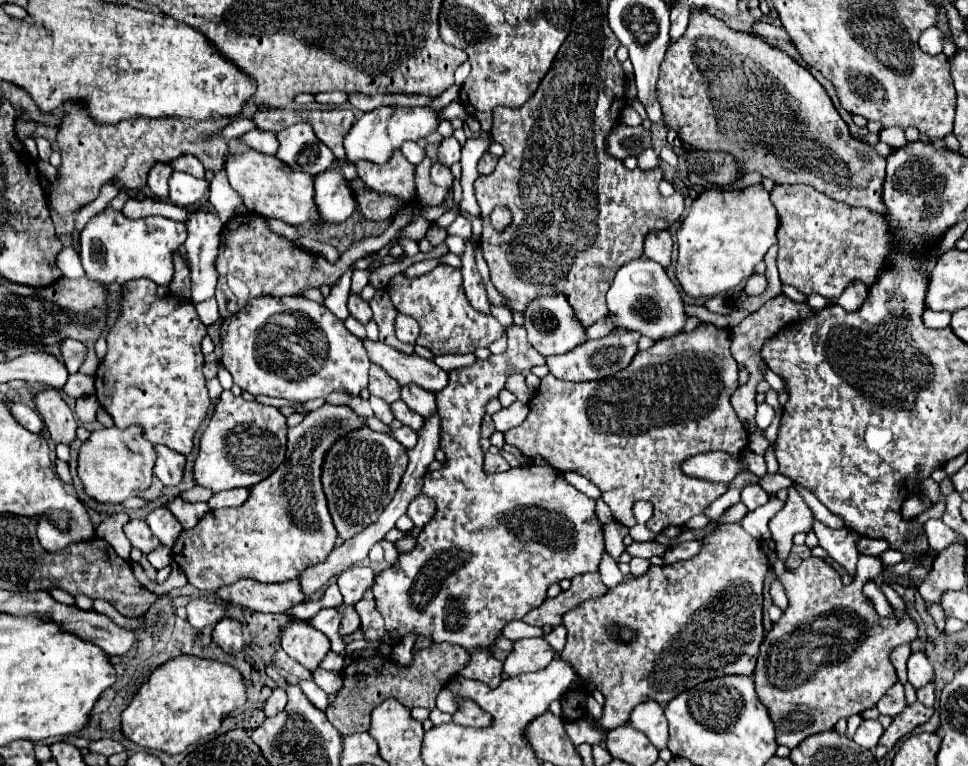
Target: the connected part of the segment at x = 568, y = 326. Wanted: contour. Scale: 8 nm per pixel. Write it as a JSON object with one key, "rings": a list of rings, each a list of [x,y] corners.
{"rings":[[[550,295],[550,297],[534,299],[528,305],[524,319],[526,319],[524,327],[528,331],[528,341],[544,357],[566,353],[586,341],[584,327],[580,327],[580,323],[576,323],[576,317],[572,315],[572,307],[568,307],[568,299],[564,299],[564,295]]]}

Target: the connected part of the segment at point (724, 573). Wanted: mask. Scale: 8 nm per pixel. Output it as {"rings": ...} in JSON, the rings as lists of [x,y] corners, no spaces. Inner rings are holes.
{"rings":[[[740,523],[718,525],[712,533],[704,535],[702,551],[692,559],[672,565],[650,565],[650,569],[618,587],[612,587],[604,597],[584,601],[580,607],[564,615],[568,629],[568,641],[560,653],[562,661],[568,661],[584,681],[596,685],[604,695],[602,717],[594,721],[598,729],[616,729],[626,725],[632,709],[644,701],[656,701],[666,705],[670,699],[698,683],[724,675],[752,675],[760,645],[764,641],[762,631],[762,583],[768,573],[768,557],[762,553],[762,543],[748,535]],[[722,599],[722,613],[698,613],[714,607]],[[690,623],[690,635],[678,635]],[[610,625],[626,625],[636,631],[632,643],[614,641],[608,635]]]}

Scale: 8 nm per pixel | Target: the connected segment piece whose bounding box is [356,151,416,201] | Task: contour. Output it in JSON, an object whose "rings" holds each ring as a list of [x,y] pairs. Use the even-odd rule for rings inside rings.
{"rings":[[[396,151],[392,159],[384,165],[376,163],[356,163],[358,177],[370,187],[380,193],[396,193],[404,199],[416,197],[416,183],[414,183],[414,165],[404,157],[402,151]]]}

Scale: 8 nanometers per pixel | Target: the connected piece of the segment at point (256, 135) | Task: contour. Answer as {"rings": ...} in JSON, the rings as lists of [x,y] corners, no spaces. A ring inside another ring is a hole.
{"rings":[[[252,129],[252,131],[246,131],[240,139],[250,149],[254,149],[258,153],[264,153],[264,155],[274,155],[276,153],[276,135],[274,133],[266,133],[266,131],[260,131],[260,129]]]}

